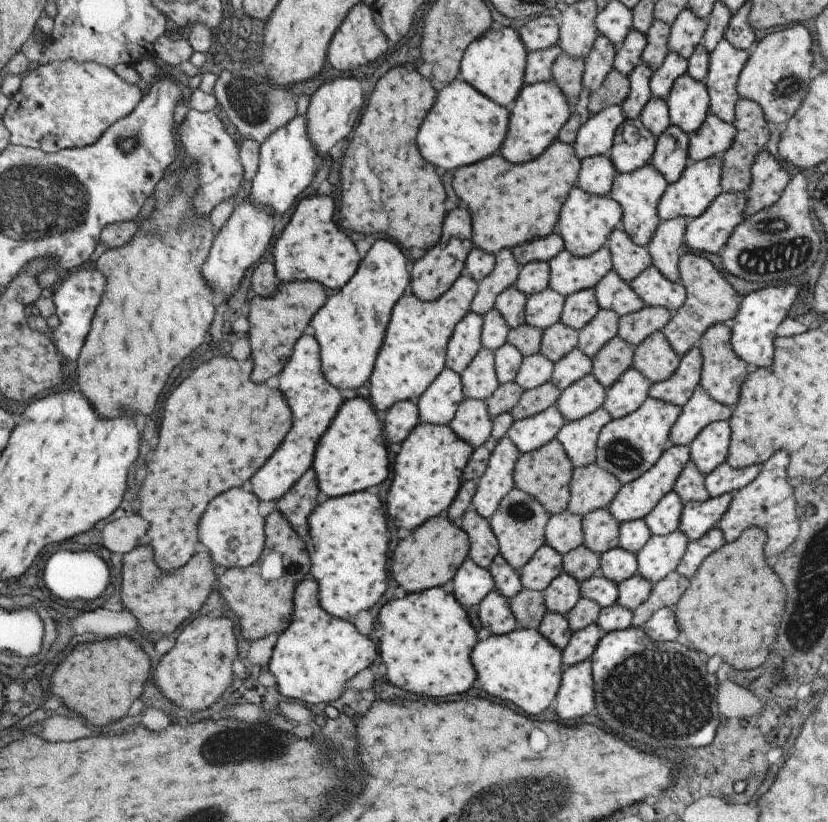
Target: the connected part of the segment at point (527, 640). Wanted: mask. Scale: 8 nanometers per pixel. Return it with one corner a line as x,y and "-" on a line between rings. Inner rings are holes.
515,628
511,632
492,634
483,641
477,641
469,658
477,672
481,690
499,700
511,702
529,716
535,716
555,698
564,670
561,653
537,629

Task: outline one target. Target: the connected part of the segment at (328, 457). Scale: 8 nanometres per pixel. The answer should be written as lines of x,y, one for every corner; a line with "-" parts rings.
364,397
345,400
334,417
333,428
325,431
321,448
317,448
317,464
312,464
321,498
335,498
349,493
364,491
380,484
389,474
386,443
382,424
375,409

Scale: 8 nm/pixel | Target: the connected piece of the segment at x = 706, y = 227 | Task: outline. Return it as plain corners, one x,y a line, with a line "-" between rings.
721,192
698,217
688,220
684,244
697,252
719,253
731,231
743,220
746,195

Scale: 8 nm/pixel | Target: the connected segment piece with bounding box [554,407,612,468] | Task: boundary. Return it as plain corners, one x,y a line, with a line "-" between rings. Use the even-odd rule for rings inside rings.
603,408
590,412
574,421
567,421
554,436
564,448
573,468
594,462
596,440
601,428
612,418

